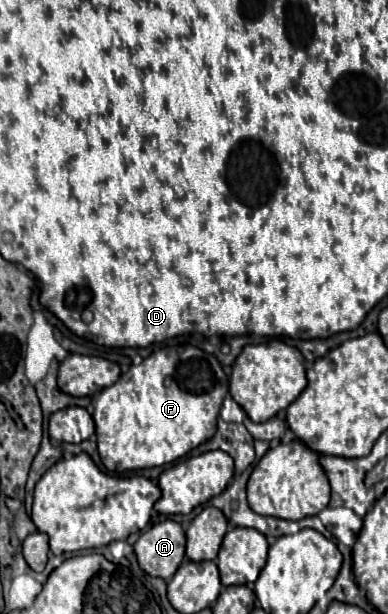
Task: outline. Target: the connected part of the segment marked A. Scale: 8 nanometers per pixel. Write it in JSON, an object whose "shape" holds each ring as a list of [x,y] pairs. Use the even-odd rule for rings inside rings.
{"shape":[[[167,519],[145,531],[133,547],[143,571],[169,581],[185,559],[185,543],[183,527]]]}

